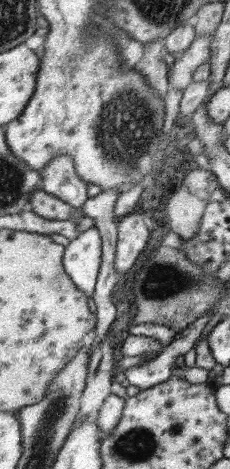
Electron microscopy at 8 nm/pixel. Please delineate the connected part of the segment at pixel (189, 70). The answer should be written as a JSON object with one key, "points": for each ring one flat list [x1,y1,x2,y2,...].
{"points":[[196,35,191,46,183,54,176,56,175,64,169,70,168,81,171,83,171,89,184,92,194,82,195,70,199,69,205,61,210,61,212,55,209,45,211,45,210,36]]}

